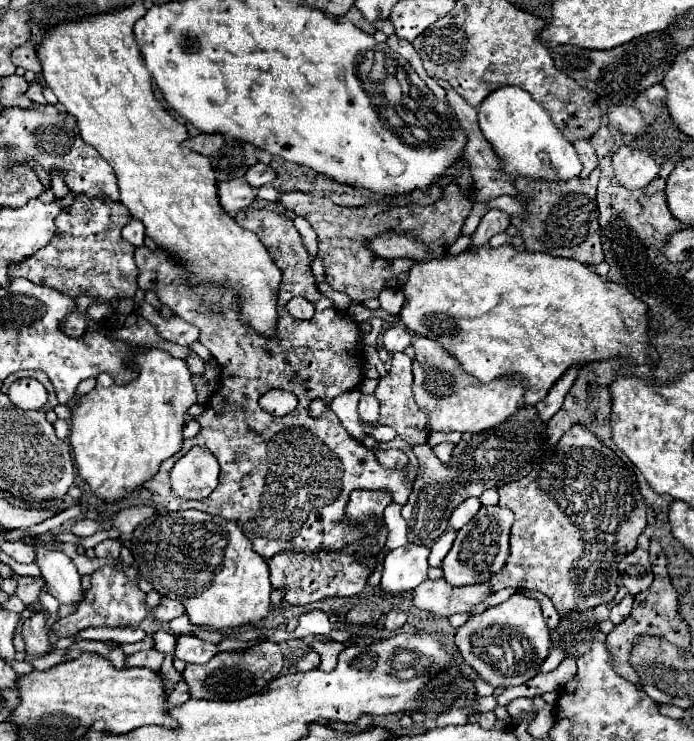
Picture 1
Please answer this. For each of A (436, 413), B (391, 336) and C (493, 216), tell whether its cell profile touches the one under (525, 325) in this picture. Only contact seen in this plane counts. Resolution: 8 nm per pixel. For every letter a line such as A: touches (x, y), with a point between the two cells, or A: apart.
A: touches (470, 373)
B: touches (409, 329)
C: touches (479, 245)

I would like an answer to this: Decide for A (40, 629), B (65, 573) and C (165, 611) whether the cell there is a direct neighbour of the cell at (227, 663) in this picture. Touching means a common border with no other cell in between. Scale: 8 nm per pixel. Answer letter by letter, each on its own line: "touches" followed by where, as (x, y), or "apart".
A: apart
B: apart
C: apart

